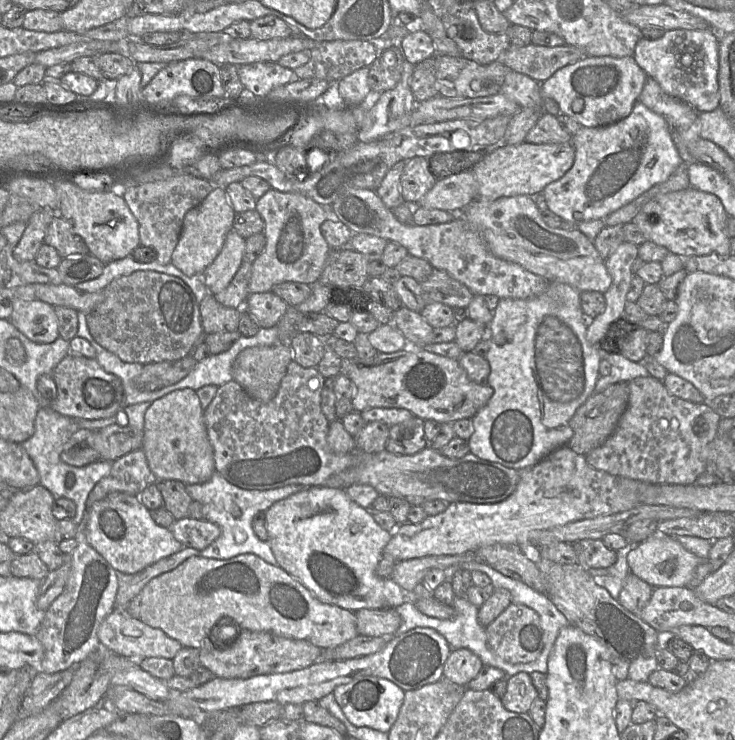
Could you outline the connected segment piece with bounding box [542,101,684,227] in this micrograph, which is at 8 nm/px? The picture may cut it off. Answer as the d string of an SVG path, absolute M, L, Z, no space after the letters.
M639 101L635 103L631 114L619 122L596 128L582 126L572 136L571 145L575 151L572 167L559 180L548 184L542 194L548 209L575 227L588 221L604 220L652 186L665 182L684 163L672 140L668 122Z

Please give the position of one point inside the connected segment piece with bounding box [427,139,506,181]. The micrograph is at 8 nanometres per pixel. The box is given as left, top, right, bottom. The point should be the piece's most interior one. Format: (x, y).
(441, 165)

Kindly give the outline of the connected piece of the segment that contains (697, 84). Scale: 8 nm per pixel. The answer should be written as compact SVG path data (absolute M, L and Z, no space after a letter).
M669 30L657 40L641 38L633 58L637 65L658 82L668 95L691 105L698 113L710 112L719 107L718 33L706 30Z

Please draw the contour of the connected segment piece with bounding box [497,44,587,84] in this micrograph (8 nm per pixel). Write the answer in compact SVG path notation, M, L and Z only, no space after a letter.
M529 44L524 47L510 46L497 61L540 84L557 70L585 57L587 56L583 50L572 45L565 44L550 48Z

